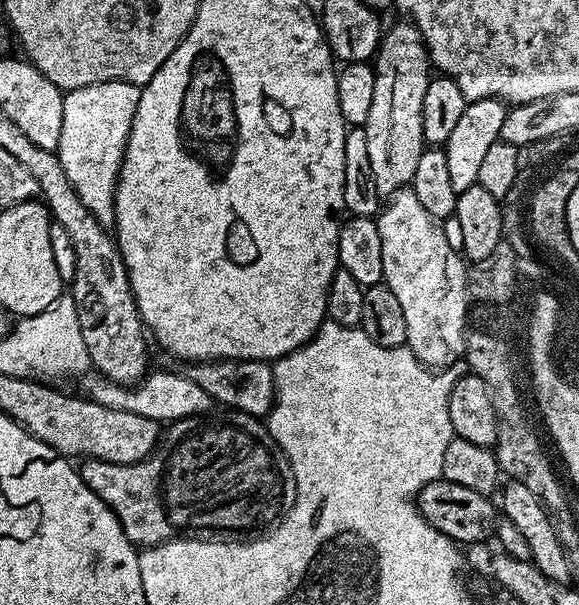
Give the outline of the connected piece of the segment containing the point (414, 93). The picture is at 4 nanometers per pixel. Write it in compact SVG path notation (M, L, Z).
M406 18L399 21L383 31L372 61L376 87L372 93L372 111L364 126L368 134L372 182L376 182L376 190L382 198L389 198L410 185L416 174L416 165L420 163L420 154L427 147L422 115L424 94L432 79L432 65L418 27Z

